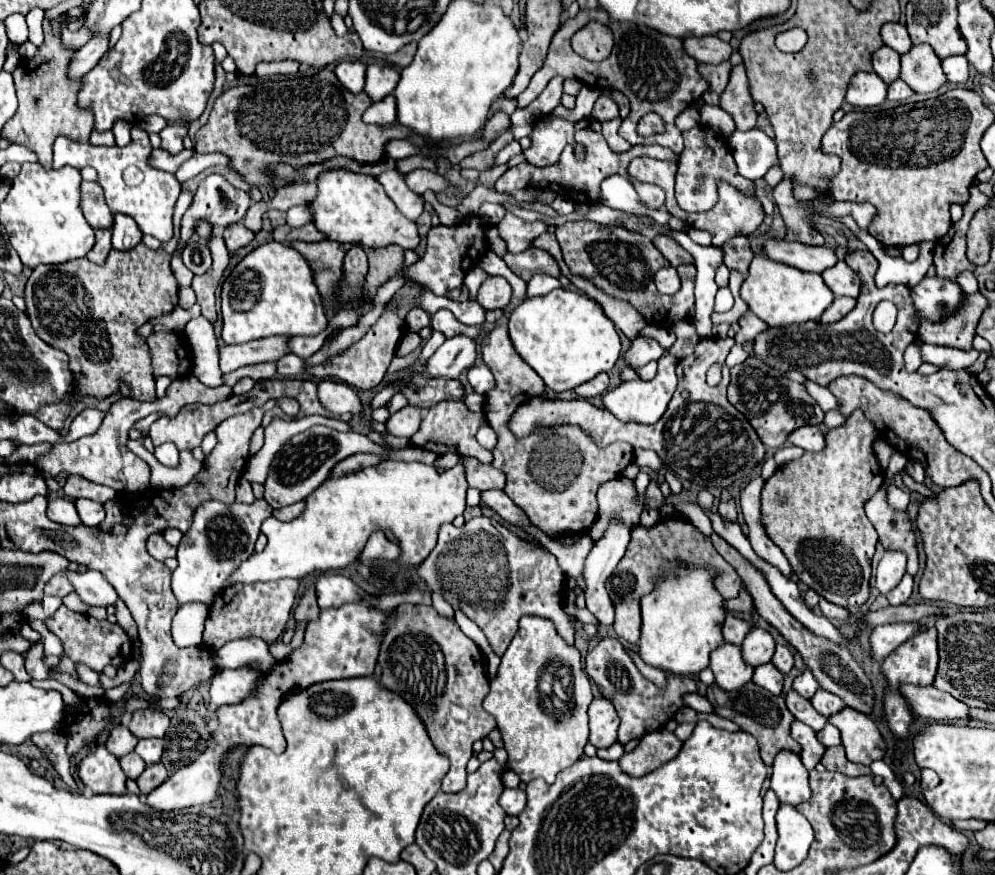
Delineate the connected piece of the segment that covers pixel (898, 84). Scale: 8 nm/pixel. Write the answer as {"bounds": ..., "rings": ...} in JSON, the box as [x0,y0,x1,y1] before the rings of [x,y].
{"bounds":[887,78,913,100],"rings":[[[897,78],[897,80],[889,86],[887,100],[907,100],[911,94],[913,94],[913,90],[911,90],[901,78]]]}

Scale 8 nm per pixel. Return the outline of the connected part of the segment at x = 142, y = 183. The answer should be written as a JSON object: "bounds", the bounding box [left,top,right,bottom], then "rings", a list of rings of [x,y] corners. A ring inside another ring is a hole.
{"bounds":[53,126,181,242],"rings":[[[133,126],[131,142],[123,148],[119,146],[91,146],[89,142],[73,142],[65,136],[59,136],[53,146],[53,166],[61,168],[65,164],[75,168],[91,166],[97,170],[97,182],[105,190],[105,200],[111,212],[121,212],[131,216],[143,234],[151,234],[161,242],[167,242],[173,236],[173,206],[181,192],[181,184],[175,174],[157,170],[149,164],[151,144],[145,130]],[[127,168],[133,168],[133,178],[127,176]]]}

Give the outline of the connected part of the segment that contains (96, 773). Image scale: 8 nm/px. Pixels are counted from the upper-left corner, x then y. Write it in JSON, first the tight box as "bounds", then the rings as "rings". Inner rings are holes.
{"bounds":[79,746,127,794],"rings":[[[99,746],[93,754],[85,756],[79,764],[79,778],[93,794],[127,794],[125,774],[119,760]]]}

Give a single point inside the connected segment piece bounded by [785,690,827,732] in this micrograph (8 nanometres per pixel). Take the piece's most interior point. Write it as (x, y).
(800, 707)

